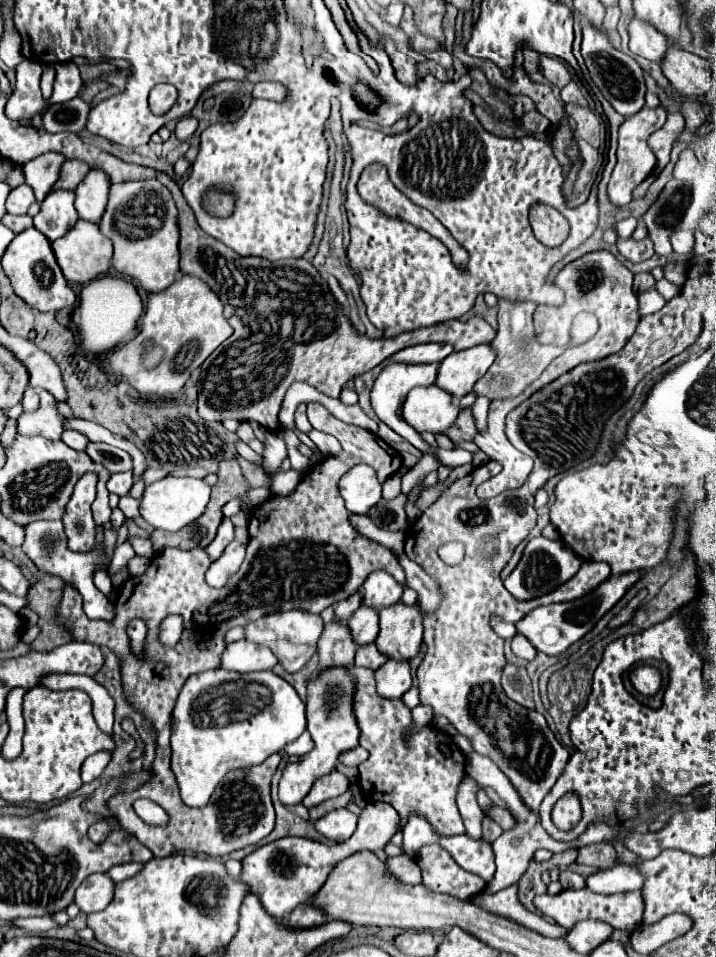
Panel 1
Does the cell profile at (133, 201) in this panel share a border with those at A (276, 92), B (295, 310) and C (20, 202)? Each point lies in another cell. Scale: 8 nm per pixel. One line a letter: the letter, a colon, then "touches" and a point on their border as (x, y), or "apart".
A: apart
B: touches (178, 250)
C: apart

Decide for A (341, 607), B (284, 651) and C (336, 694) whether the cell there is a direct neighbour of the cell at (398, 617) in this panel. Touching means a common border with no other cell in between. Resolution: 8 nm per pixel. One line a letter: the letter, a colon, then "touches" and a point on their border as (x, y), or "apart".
A: apart
B: apart
C: apart

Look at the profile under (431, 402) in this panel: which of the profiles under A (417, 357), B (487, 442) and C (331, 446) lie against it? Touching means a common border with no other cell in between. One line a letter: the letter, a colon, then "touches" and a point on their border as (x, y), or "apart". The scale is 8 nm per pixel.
A: apart
B: apart
C: apart

